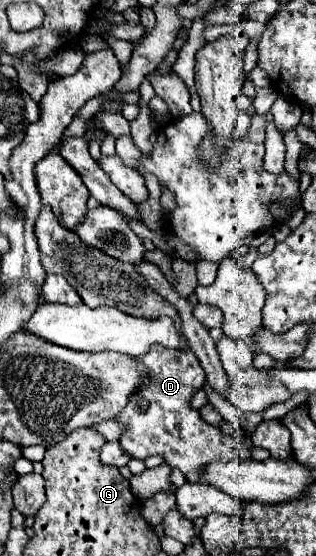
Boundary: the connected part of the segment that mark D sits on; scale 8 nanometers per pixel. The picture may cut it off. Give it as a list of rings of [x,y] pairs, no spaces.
[[[155,344],[151,352],[135,358],[149,372],[135,394],[131,394],[127,406],[117,414],[117,422],[125,426],[119,444],[137,460],[149,456],[163,456],[169,466],[179,468],[187,482],[199,482],[199,470],[215,460],[227,462],[235,456],[249,456],[249,450],[233,436],[223,436],[221,430],[209,426],[199,410],[191,408],[191,396],[203,388],[205,372],[191,350],[169,350]]]

